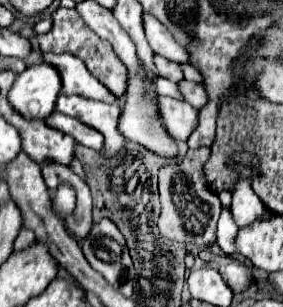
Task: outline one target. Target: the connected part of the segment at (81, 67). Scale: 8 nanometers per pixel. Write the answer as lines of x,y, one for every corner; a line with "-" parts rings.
44,53
42,61
48,65
54,65
58,69
58,73
62,77
60,91
64,95
80,95
80,97
88,97
88,99
96,99
96,101
114,103
112,93
100,81
96,81
96,77
92,77
88,73
86,65
78,57
68,53

